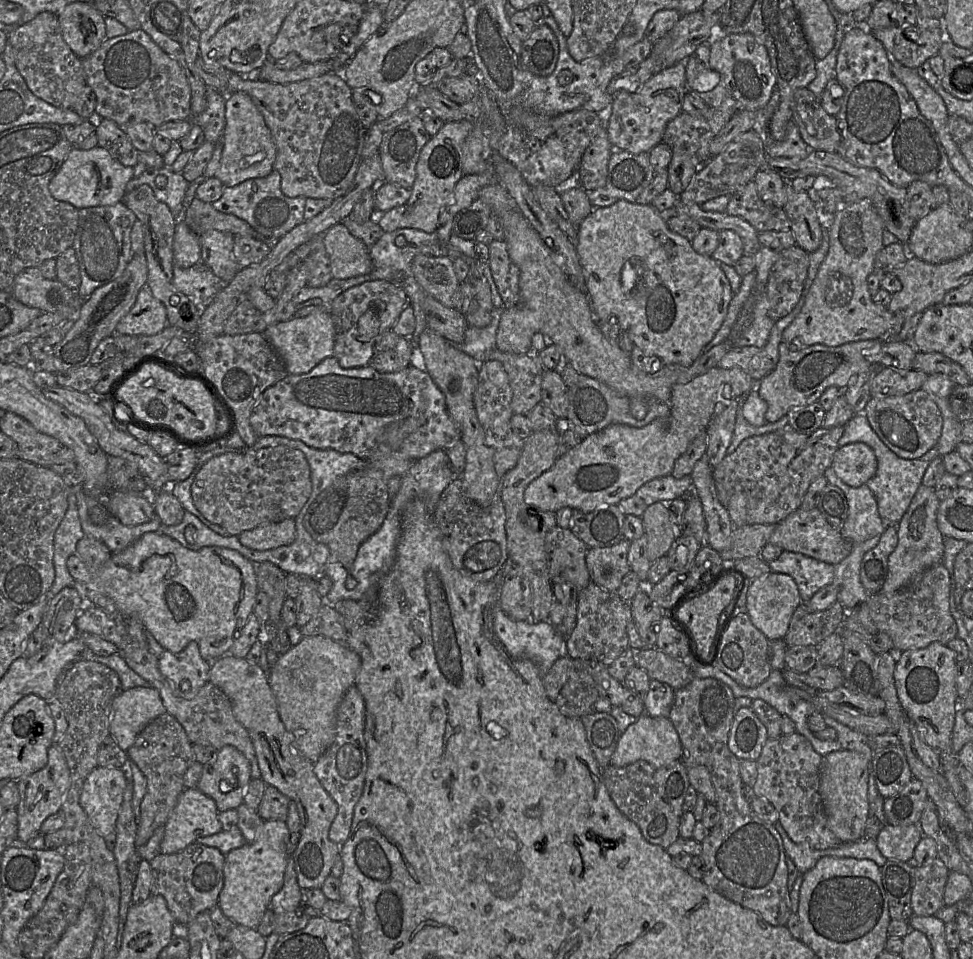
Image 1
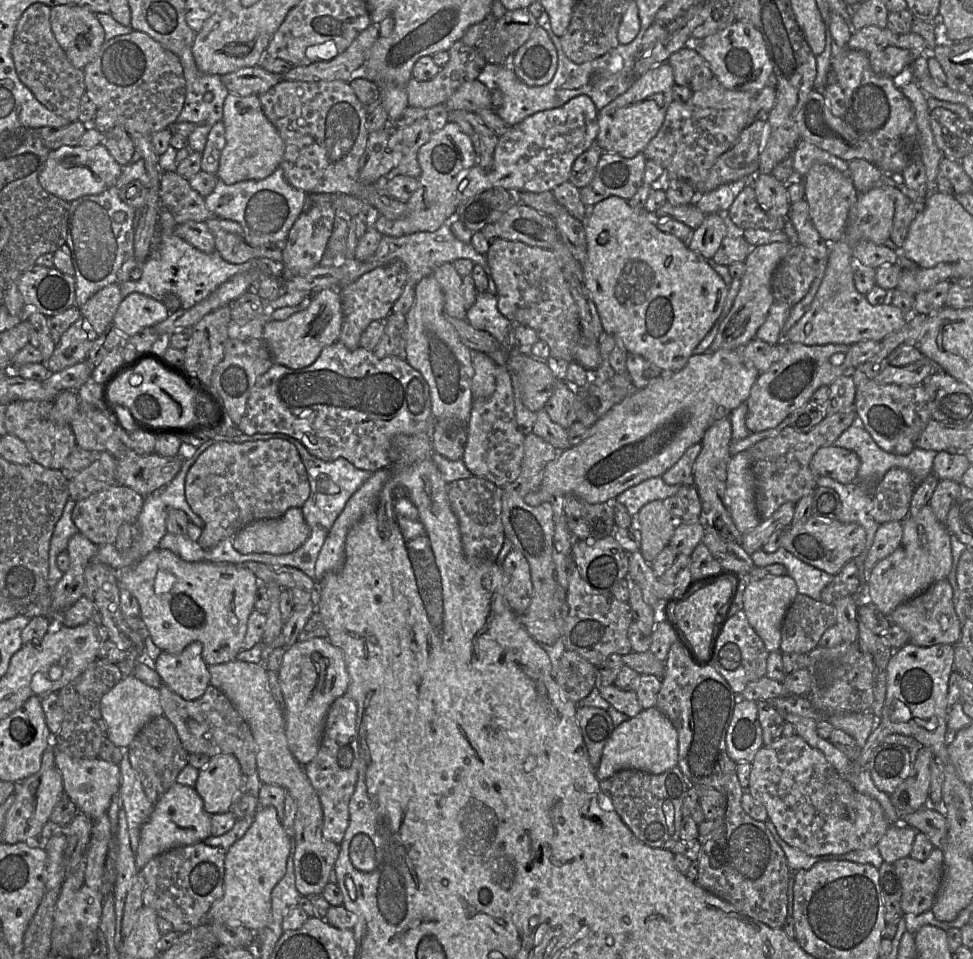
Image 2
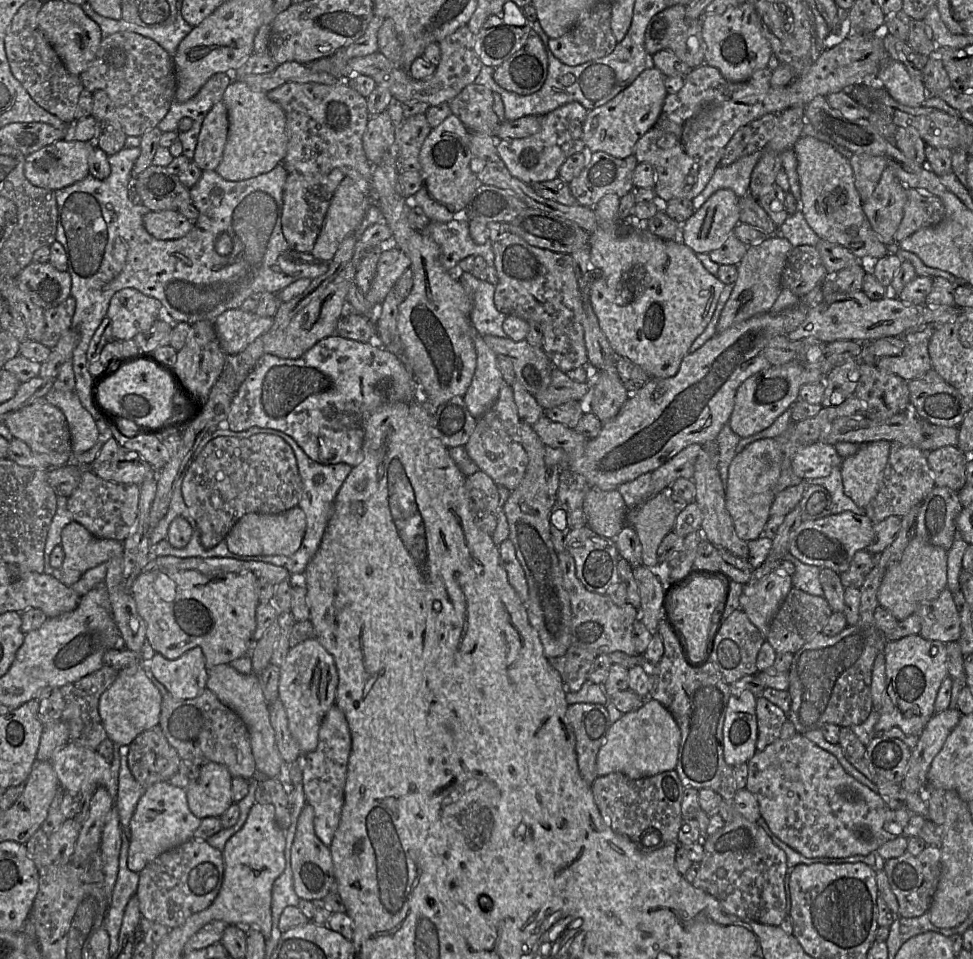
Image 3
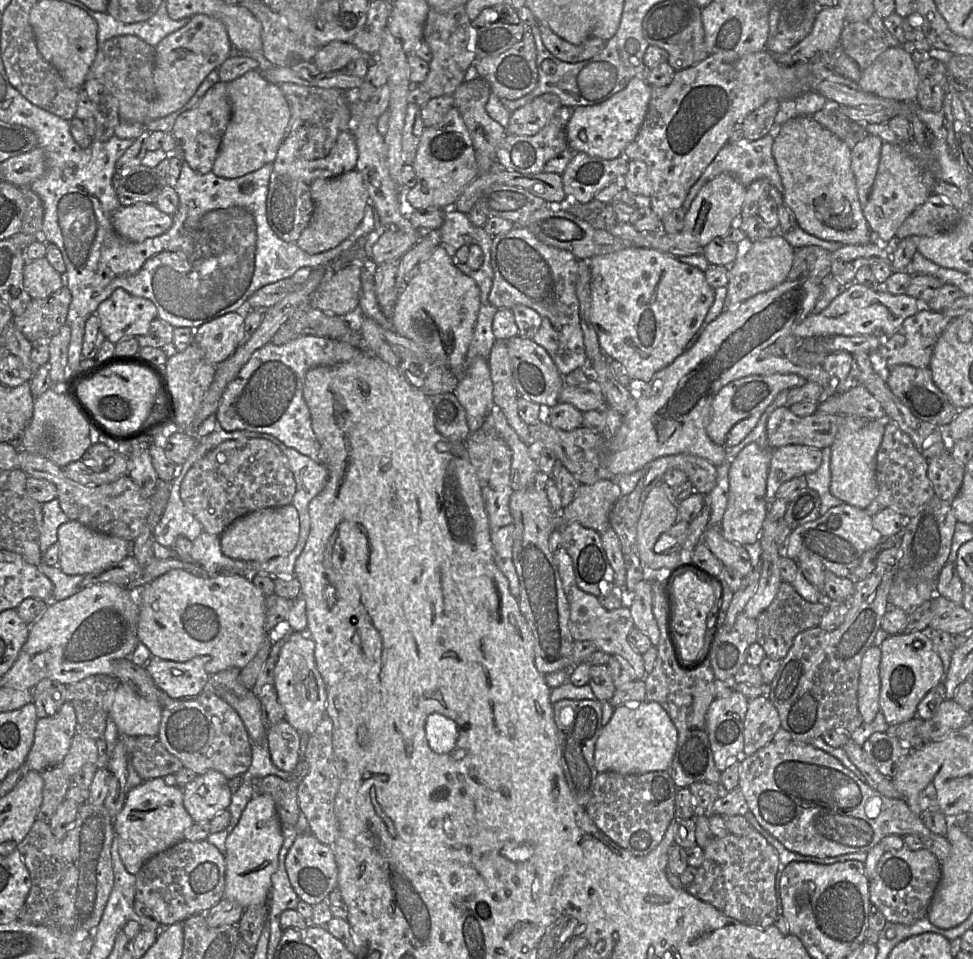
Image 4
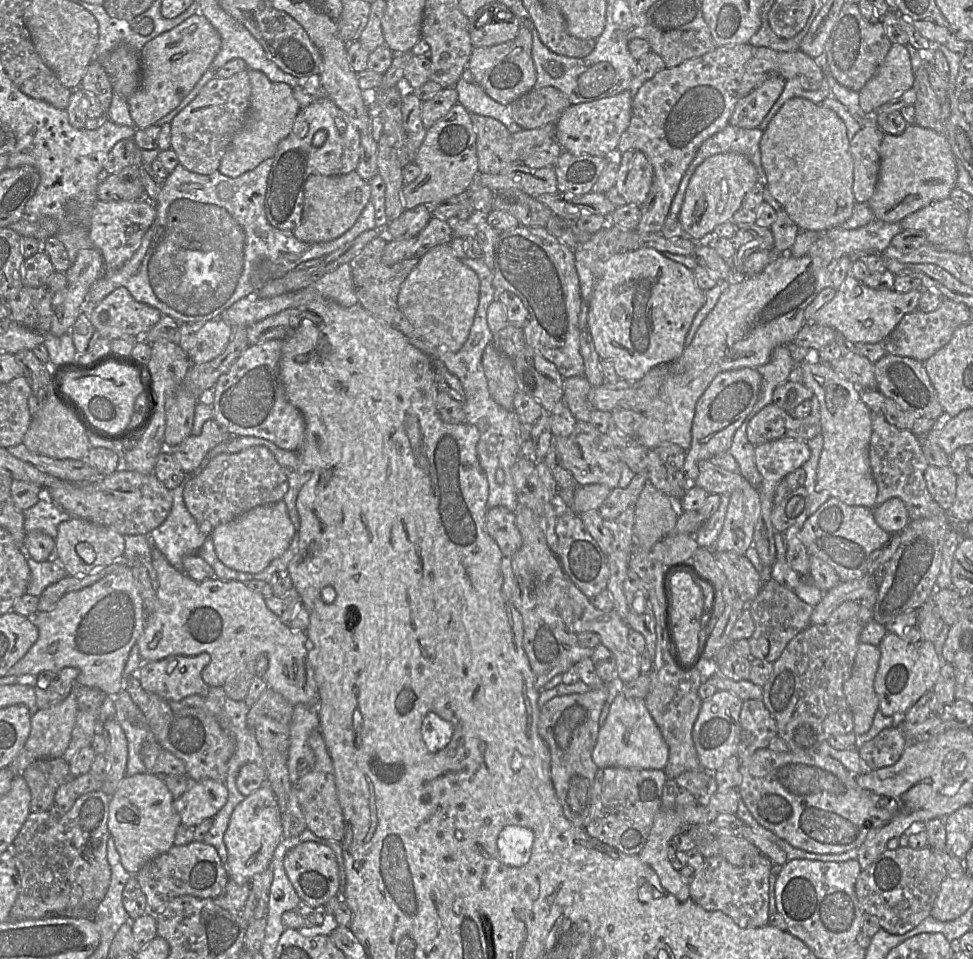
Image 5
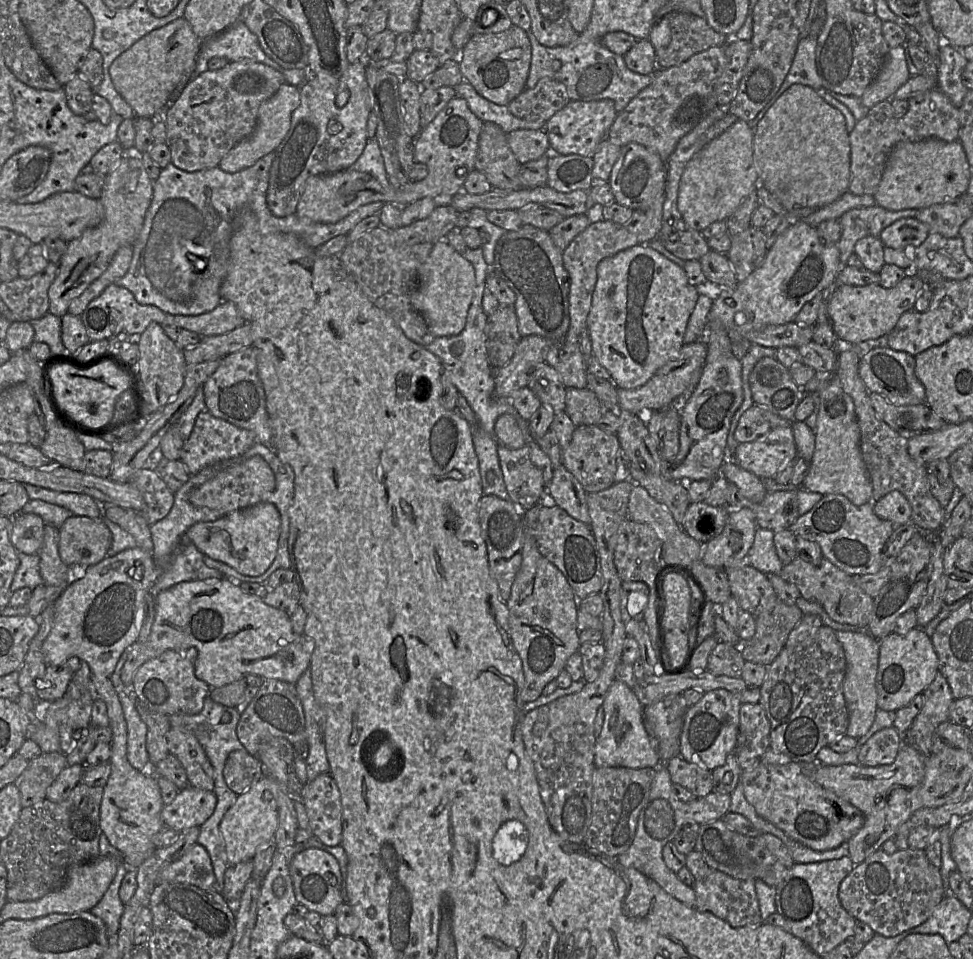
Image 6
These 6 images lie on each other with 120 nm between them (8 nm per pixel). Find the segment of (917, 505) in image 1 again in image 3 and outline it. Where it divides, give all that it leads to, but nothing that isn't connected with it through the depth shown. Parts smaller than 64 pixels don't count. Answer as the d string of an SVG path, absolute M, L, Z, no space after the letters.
M914 536L899 561L887 569L879 587L879 605L901 621L912 615L918 607L934 600L947 587L948 551Z

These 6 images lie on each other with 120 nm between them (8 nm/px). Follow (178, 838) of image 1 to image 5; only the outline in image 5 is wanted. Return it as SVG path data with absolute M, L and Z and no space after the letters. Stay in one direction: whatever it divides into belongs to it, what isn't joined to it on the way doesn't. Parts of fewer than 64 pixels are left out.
M149 773L126 775L110 797L107 827L123 867L131 875L136 875L147 862L174 845L181 818L173 807L173 801L163 777Z

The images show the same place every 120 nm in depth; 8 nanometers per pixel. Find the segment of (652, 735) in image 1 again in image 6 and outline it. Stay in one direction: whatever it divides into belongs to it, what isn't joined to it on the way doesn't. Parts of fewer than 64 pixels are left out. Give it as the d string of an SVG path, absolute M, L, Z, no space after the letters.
M614 680L604 702L604 722L595 742L596 767L657 768L661 762L657 748L644 723L644 706L624 682Z

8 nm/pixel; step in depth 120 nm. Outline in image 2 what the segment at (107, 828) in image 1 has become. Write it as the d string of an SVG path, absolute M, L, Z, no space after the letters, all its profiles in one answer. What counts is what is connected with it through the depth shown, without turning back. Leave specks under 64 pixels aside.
M53 746L55 765L63 780L65 795L77 806L78 810L92 821L106 814L112 797L120 789L120 768L117 764L102 759L74 758Z

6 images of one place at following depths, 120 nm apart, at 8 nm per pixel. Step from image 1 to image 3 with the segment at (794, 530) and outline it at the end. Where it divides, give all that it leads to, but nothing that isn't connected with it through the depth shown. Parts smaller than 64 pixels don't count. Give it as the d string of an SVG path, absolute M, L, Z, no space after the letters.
M851 511L805 521L794 532L789 552L805 564L829 568L840 575L849 568L854 555L860 550L866 550L871 544L874 537L873 524L866 514Z

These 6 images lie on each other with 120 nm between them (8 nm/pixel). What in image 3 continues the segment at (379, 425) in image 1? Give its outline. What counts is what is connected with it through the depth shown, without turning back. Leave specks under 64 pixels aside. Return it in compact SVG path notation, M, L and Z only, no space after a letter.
M332 335L318 341L297 359L283 359L264 353L240 385L230 404L226 425L241 432L250 427L270 428L293 438L313 461L357 466L362 460L364 421L382 406L420 401L419 388L401 358L375 342L361 343Z

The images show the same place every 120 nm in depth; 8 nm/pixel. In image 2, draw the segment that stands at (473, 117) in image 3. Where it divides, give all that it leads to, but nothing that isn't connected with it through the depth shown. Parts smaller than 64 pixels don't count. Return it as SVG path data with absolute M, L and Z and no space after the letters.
M477 79L463 83L446 101L450 111L463 110L471 113L493 109L491 91Z

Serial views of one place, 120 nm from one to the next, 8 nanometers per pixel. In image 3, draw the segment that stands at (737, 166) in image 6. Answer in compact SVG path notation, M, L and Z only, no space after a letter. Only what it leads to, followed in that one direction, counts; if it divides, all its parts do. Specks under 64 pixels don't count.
M720 189L716 191L682 224L680 241L685 243L695 253L709 254L717 248L727 236L733 233L734 228L739 223L739 199L731 189Z

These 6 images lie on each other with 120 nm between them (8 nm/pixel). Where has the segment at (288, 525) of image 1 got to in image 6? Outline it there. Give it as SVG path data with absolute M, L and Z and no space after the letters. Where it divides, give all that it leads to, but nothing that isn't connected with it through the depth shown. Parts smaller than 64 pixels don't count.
M260 502L223 515L215 521L197 522L185 533L185 540L194 544L204 556L223 562L246 576L260 576L276 557L281 518L277 507Z

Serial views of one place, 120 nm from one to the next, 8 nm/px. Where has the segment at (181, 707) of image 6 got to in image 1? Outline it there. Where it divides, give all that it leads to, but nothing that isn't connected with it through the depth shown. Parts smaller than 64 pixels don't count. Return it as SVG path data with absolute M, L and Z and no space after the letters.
M191 641L177 654L165 650L158 659L158 668L161 674L171 682L177 696L192 699L209 681L211 662L202 658L197 642Z

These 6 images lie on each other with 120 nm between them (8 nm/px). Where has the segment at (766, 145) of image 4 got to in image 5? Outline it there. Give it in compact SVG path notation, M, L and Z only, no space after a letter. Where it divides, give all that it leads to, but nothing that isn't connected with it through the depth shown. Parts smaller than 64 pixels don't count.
M729 123L723 130L705 140L699 147L693 161L685 172L672 200L668 216L679 217L685 191L696 168L708 157L727 152L746 156L755 166L758 182L766 187L766 175L761 163L760 141L763 131L759 128L745 129Z

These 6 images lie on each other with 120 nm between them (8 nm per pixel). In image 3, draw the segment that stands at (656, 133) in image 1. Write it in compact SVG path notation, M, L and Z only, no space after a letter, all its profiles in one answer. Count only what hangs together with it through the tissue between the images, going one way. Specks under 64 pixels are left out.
M658 68L645 69L627 88L606 104L588 111L583 123L583 141L591 152L602 151L624 159L634 154L637 141L656 123L668 94L666 75Z

